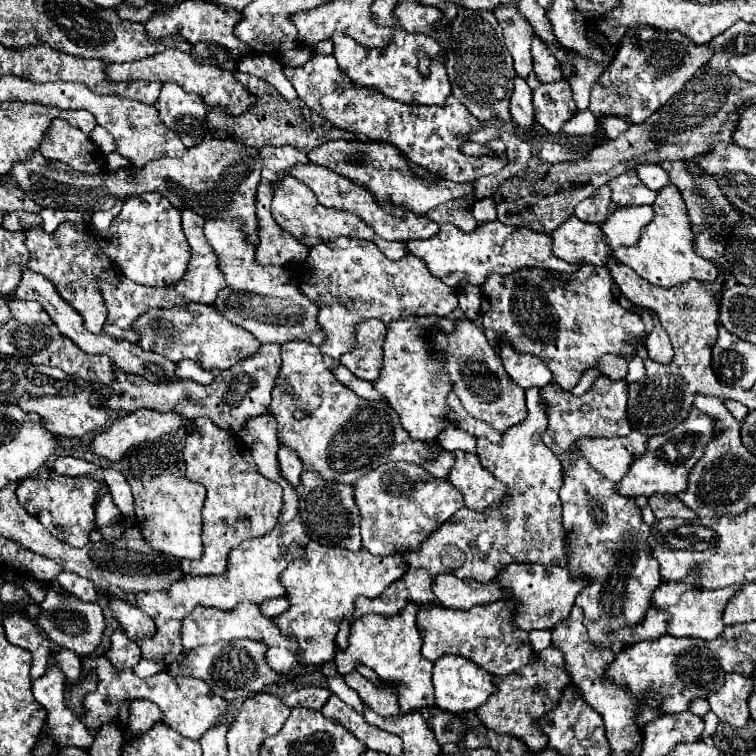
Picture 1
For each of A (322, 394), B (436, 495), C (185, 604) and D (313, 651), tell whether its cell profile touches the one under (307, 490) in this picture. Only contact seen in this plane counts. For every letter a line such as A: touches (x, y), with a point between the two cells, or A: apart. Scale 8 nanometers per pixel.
A: touches (328, 479)
B: touches (360, 530)
C: touches (304, 527)
D: touches (336, 544)

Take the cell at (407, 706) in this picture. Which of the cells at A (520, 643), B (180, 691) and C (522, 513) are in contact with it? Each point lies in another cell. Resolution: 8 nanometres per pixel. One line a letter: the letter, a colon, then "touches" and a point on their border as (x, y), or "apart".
A: touches (421, 638)
B: apart
C: touches (387, 614)

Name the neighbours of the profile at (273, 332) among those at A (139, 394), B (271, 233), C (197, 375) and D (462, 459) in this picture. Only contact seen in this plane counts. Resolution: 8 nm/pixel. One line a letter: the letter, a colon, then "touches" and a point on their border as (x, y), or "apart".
A: touches (271, 342)
B: touches (271, 263)
C: apart
D: apart

